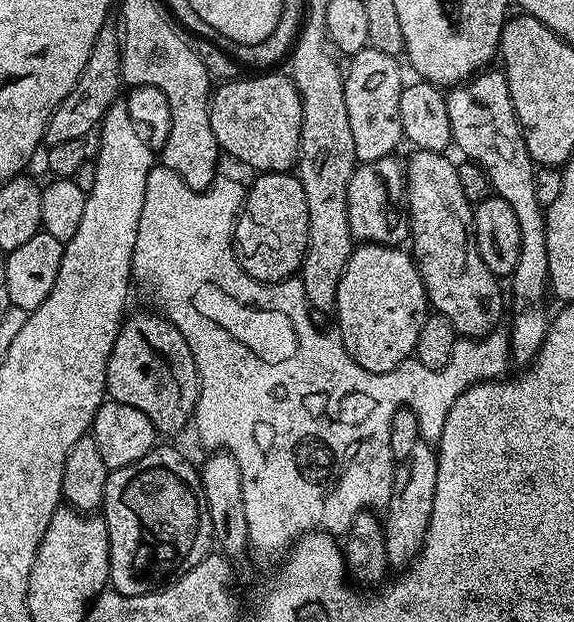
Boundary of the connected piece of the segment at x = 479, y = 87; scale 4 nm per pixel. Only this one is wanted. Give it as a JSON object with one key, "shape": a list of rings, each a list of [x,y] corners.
{"shape":[[[483,71],[470,78],[469,81],[459,84],[457,87],[451,88],[449,92],[446,93],[446,106],[448,107],[448,119],[452,123],[452,135],[454,136],[453,144],[458,145],[458,149],[463,154],[463,158],[469,159],[480,166],[483,171],[486,172],[486,177],[490,180],[491,190],[497,196],[504,199],[504,203],[508,203],[508,207],[512,207],[512,211],[516,211],[516,219],[520,223],[520,259],[516,259],[516,267],[514,272],[510,274],[508,278],[508,284],[510,284],[510,289],[514,292],[514,322],[508,325],[508,332],[510,335],[510,356],[512,358],[513,364],[518,367],[525,367],[534,360],[534,357],[540,351],[540,347],[544,343],[546,338],[546,332],[550,330],[550,322],[552,320],[551,310],[546,310],[546,293],[548,297],[548,286],[550,284],[550,272],[548,271],[548,247],[546,246],[546,214],[544,212],[544,206],[539,203],[536,199],[536,187],[534,186],[534,174],[536,172],[536,166],[534,160],[528,155],[526,150],[526,144],[522,138],[522,128],[518,125],[518,116],[516,111],[512,107],[512,99],[510,98],[510,92],[508,91],[508,83],[506,82],[505,72],[497,71],[498,73],[490,73],[491,71]]]}

